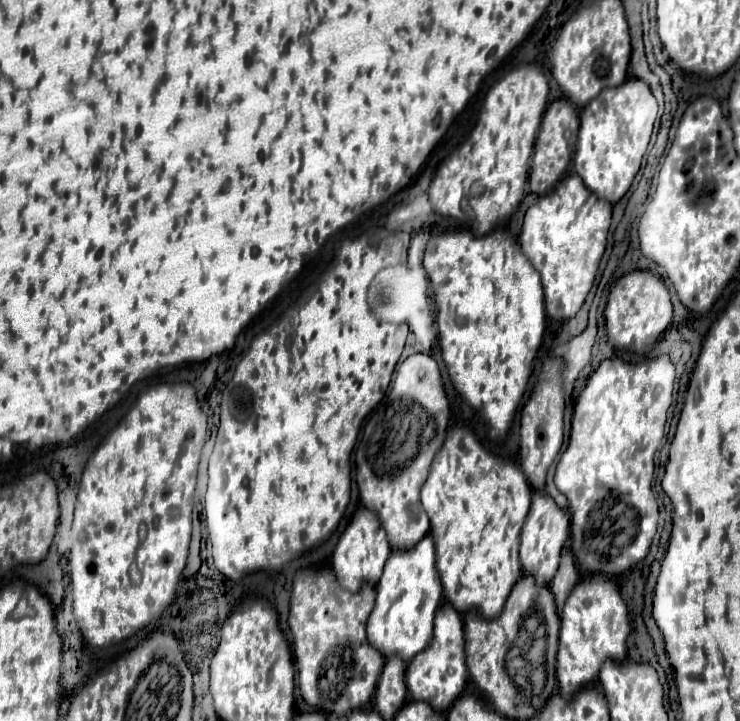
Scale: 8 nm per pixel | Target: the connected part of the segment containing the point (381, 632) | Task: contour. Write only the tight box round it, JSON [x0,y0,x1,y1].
[368,535,442,661]

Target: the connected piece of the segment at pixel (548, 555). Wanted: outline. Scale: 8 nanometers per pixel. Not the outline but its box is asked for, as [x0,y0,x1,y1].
[520,491,570,585]

